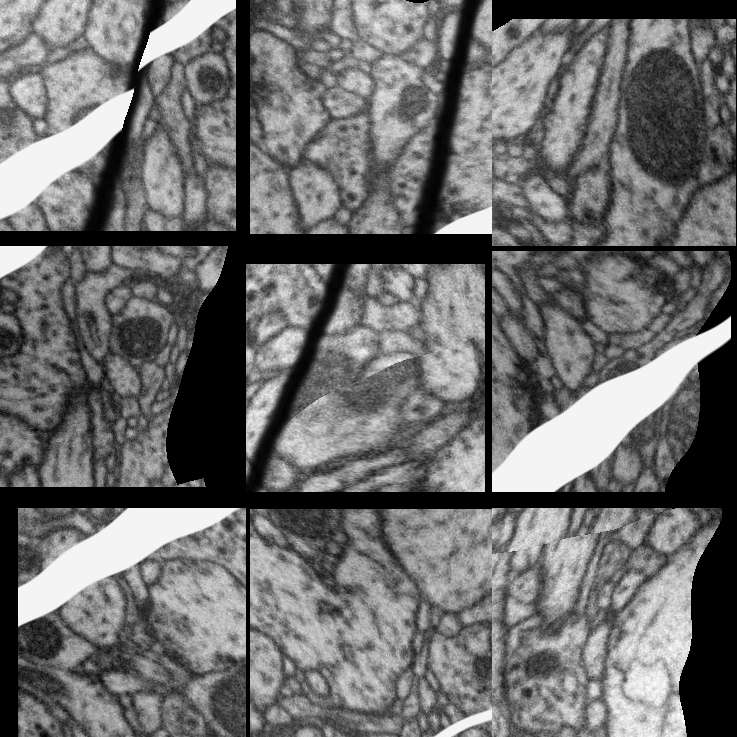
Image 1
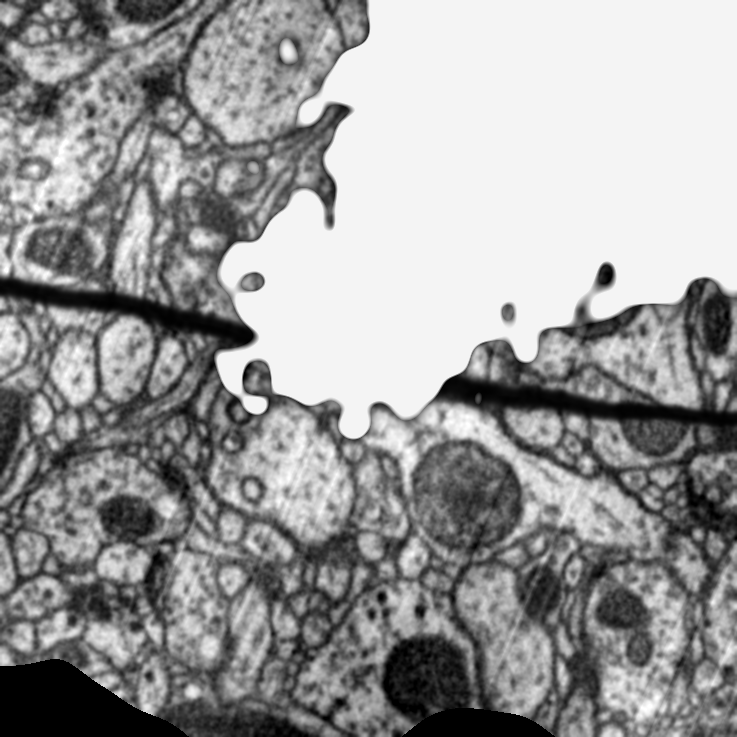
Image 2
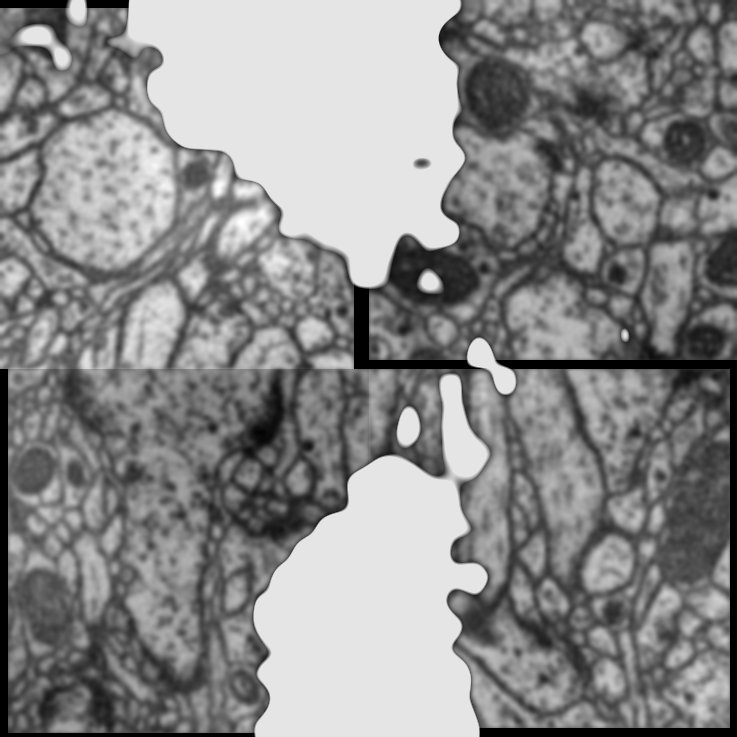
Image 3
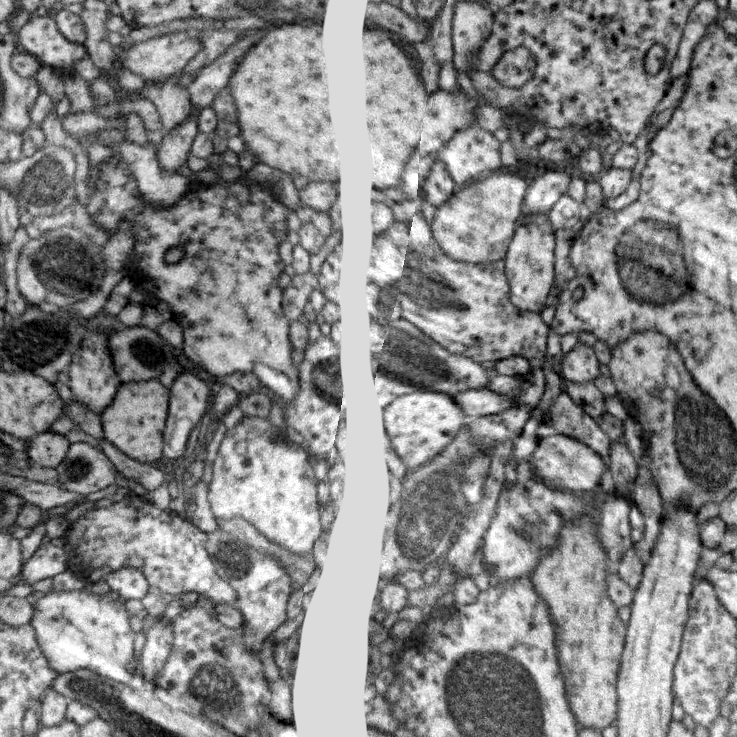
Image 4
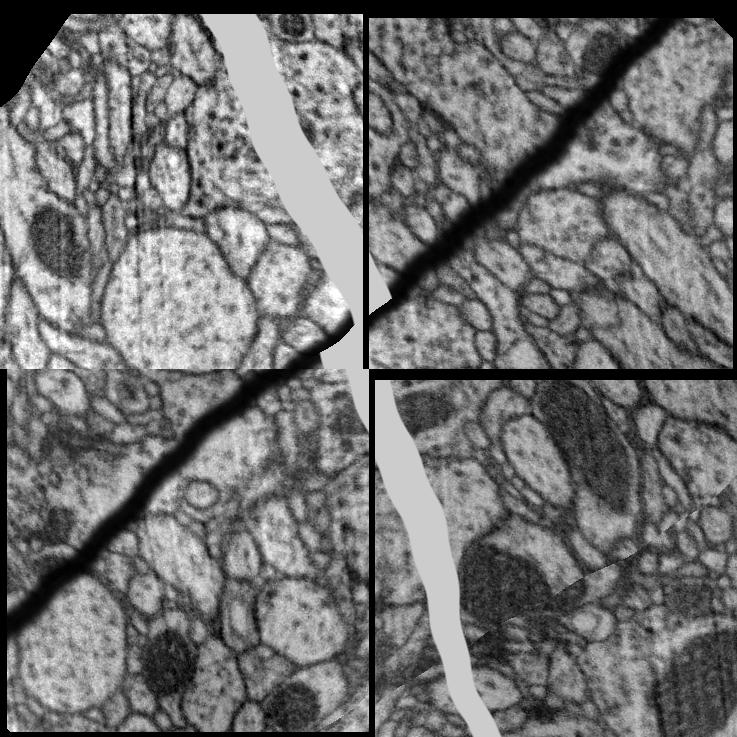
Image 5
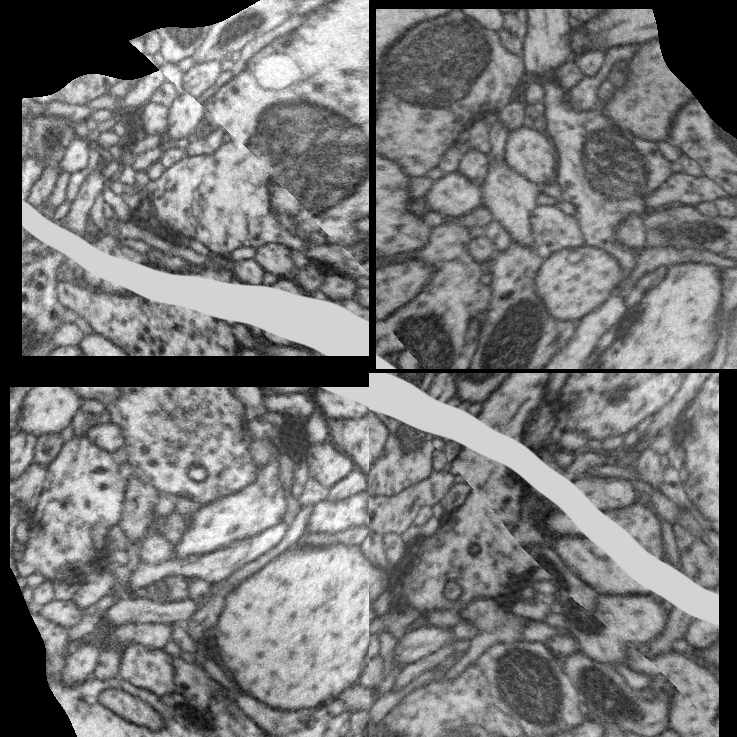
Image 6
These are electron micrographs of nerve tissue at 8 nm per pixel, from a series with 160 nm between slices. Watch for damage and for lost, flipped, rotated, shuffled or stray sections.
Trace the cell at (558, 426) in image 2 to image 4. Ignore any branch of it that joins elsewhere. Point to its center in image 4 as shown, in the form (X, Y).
(564, 463)

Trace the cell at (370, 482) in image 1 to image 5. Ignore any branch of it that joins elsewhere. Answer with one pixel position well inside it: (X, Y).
(717, 525)

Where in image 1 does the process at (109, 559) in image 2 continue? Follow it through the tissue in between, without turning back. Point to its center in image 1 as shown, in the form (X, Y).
(93, 706)

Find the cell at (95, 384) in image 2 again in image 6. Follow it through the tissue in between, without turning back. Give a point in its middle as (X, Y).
(622, 618)

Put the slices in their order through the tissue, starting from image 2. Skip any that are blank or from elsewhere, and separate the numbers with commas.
2, 6, 4, 3, 5, 1

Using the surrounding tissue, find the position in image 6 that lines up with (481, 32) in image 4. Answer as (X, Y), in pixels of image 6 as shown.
(215, 514)

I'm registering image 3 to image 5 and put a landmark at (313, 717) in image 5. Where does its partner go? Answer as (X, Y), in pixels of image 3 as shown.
(680, 122)

